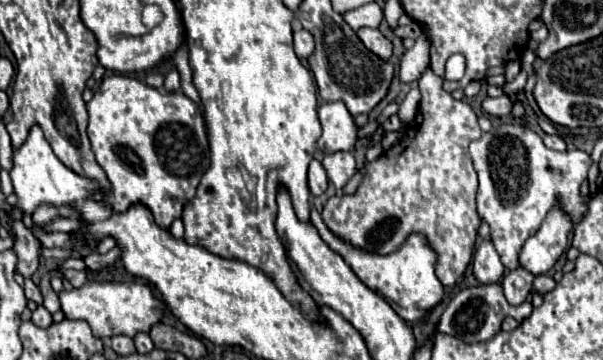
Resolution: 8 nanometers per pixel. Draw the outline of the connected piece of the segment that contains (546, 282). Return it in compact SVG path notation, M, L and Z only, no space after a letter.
M538 275L536 279L534 279L534 291L538 291L538 293L548 293L552 287L556 285L556 281L552 279L552 277L548 277L548 275Z

